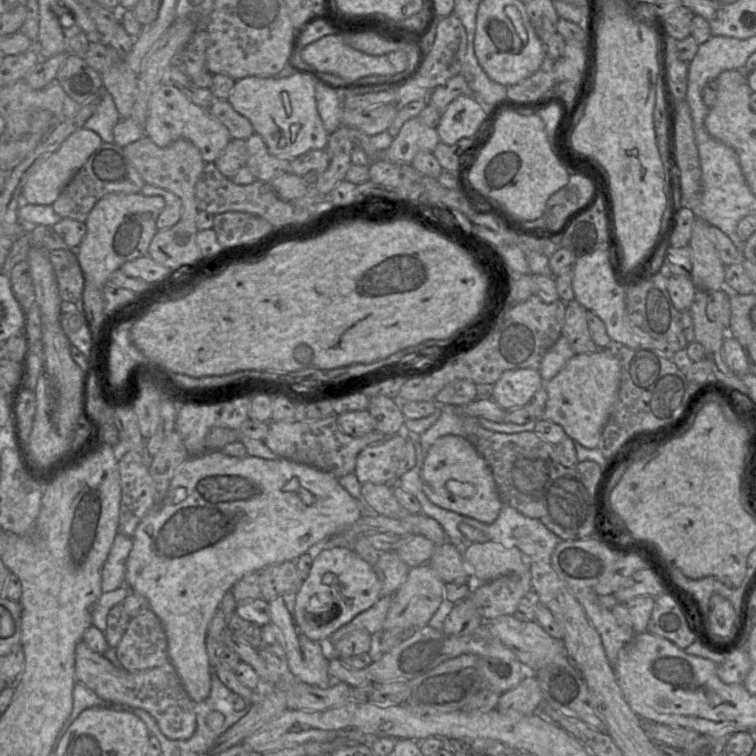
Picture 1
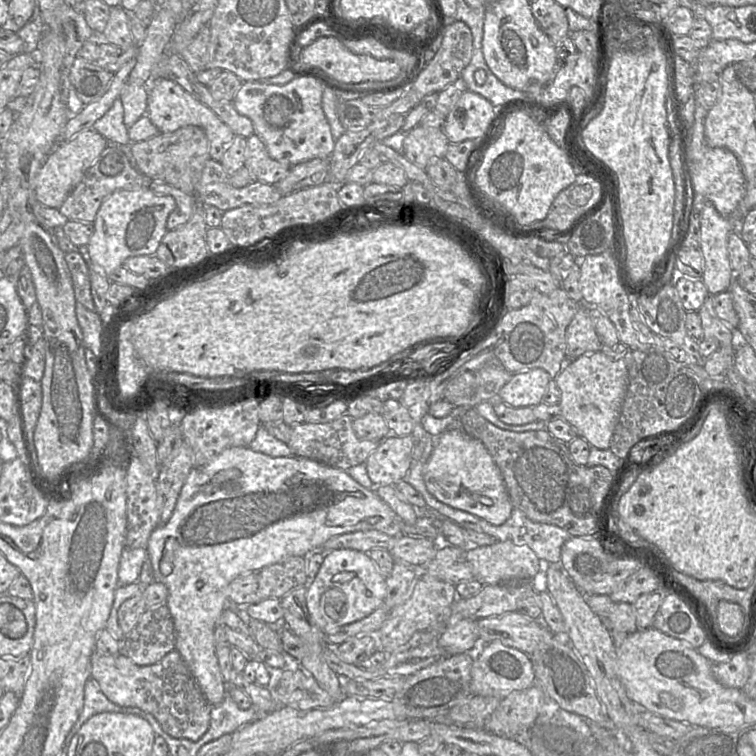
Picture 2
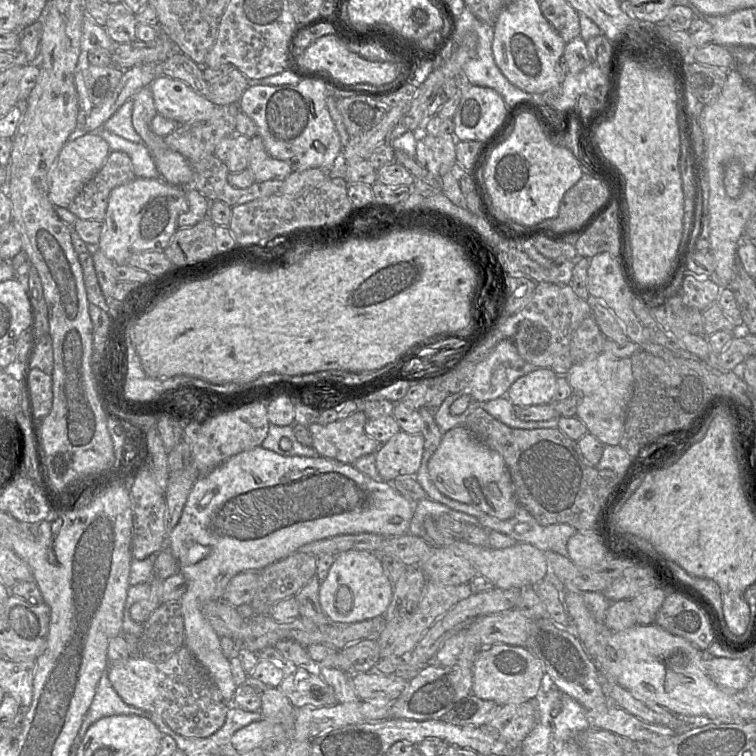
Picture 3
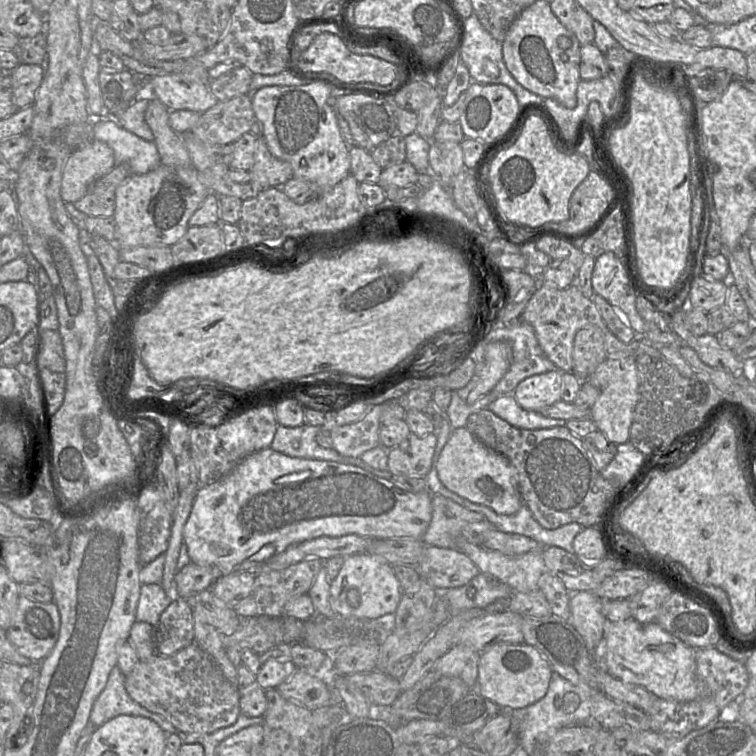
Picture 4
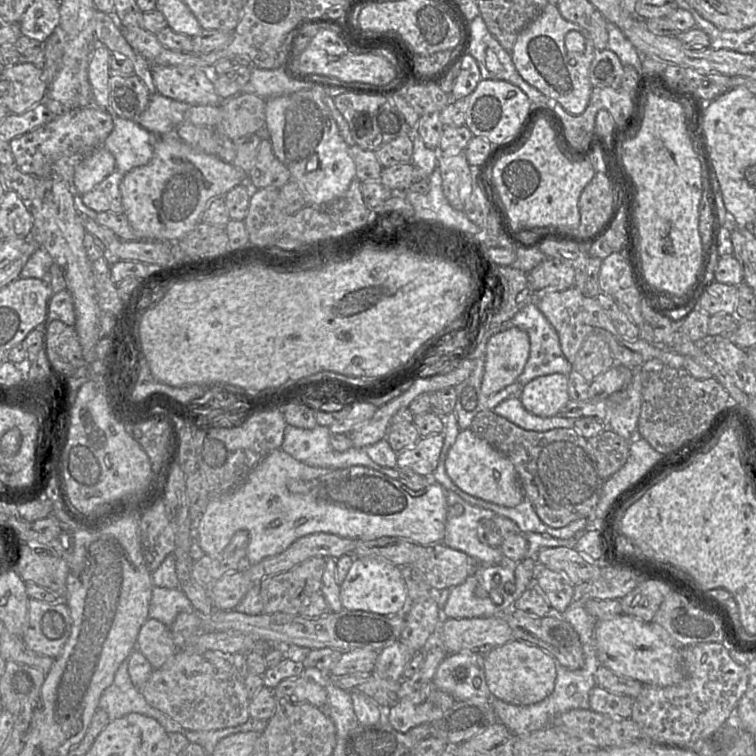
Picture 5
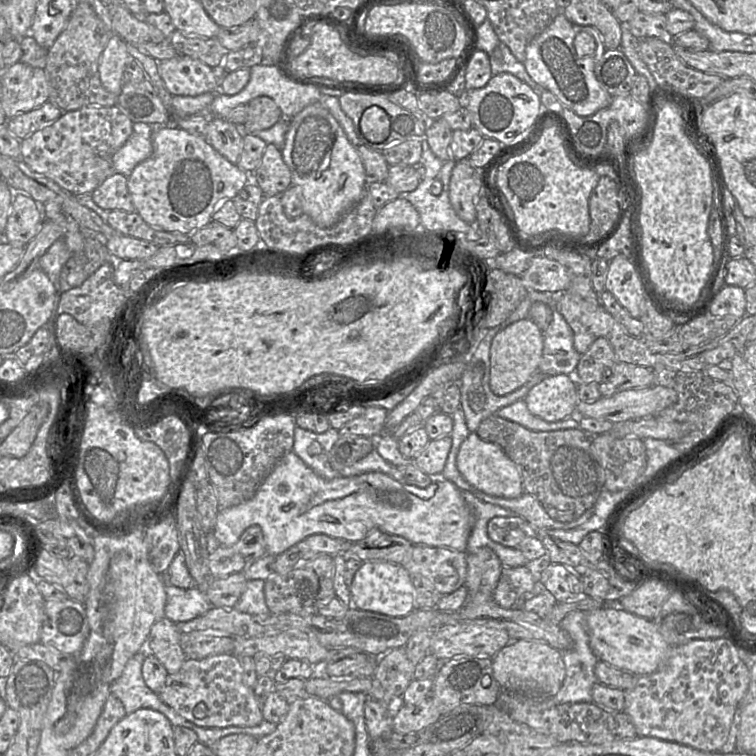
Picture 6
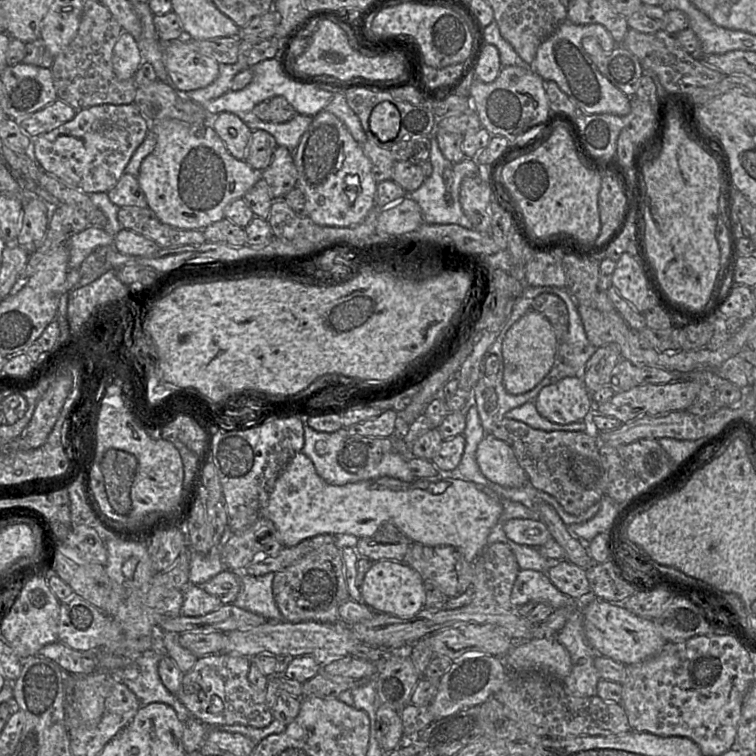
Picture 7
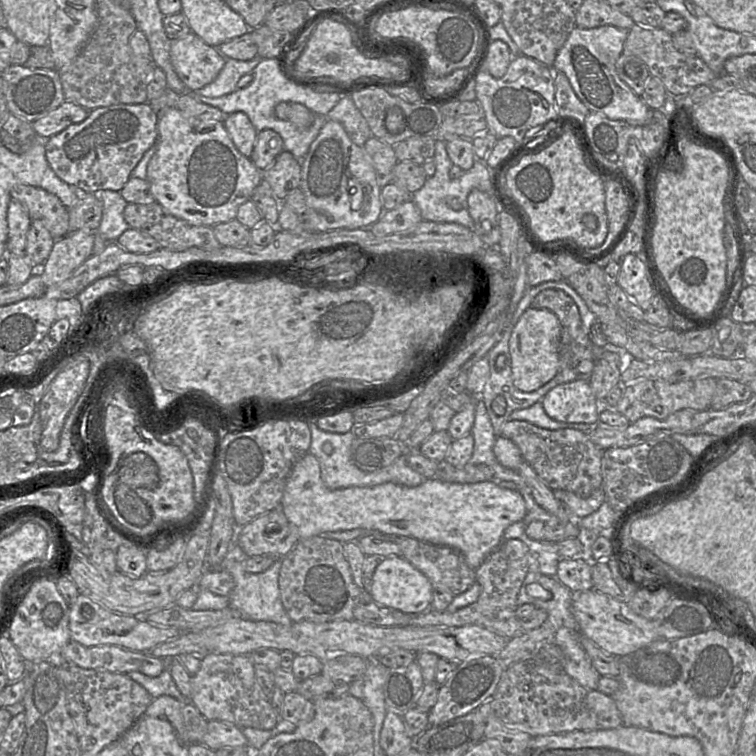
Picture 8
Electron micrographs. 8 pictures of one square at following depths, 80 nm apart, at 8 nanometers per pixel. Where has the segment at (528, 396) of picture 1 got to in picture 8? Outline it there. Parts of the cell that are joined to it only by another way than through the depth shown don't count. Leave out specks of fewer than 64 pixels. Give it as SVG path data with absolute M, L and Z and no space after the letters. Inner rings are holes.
M574 380L551 389L541 400L546 414L561 423L597 425L602 411L588 380Z

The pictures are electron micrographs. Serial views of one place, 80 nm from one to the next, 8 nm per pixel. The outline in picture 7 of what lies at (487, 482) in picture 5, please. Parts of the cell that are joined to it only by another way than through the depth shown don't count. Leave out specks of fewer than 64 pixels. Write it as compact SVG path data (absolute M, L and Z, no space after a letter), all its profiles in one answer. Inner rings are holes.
M486 434L481 440L475 458L482 474L495 484L519 488L528 483L527 475L512 448L491 434Z

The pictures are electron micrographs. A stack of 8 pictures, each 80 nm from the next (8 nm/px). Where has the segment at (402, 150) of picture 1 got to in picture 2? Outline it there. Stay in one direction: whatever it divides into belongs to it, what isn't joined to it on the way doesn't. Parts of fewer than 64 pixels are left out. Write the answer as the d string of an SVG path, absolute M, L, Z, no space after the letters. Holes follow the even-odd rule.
M416 126L411 129L403 142L403 154L413 164L425 169L431 159L445 158L449 141L436 128Z

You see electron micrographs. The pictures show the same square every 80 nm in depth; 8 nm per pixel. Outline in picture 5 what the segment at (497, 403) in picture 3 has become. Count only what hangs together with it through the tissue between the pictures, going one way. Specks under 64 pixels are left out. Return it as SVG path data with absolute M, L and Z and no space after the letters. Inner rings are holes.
M510 397L502 401L492 411L524 430L535 432L573 428L576 420L558 415L548 418L536 416L523 407L518 397Z

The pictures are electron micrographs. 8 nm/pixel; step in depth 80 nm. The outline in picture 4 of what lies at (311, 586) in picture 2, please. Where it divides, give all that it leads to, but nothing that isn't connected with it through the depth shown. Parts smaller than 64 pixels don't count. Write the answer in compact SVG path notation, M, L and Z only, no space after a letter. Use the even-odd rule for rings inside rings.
M368 553L350 555L330 584L330 605L340 616L377 619L394 614L402 589L391 564L380 556Z

